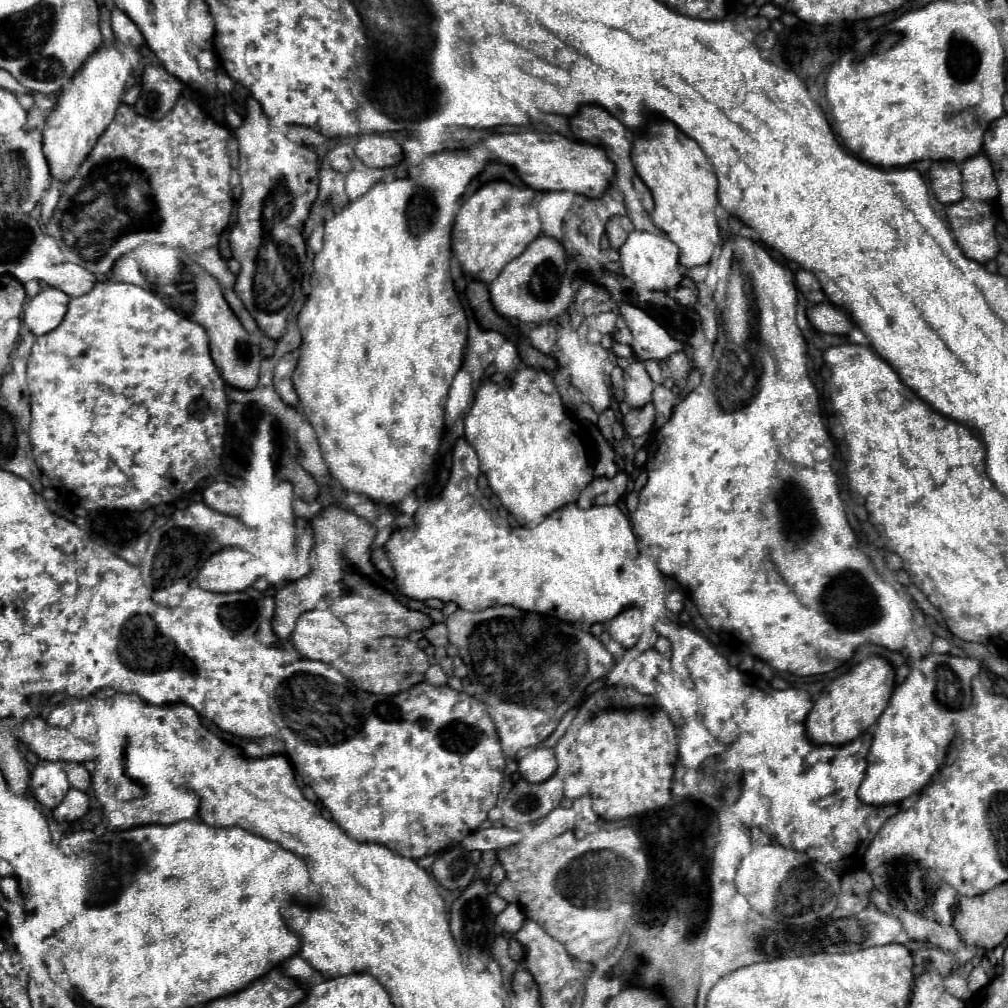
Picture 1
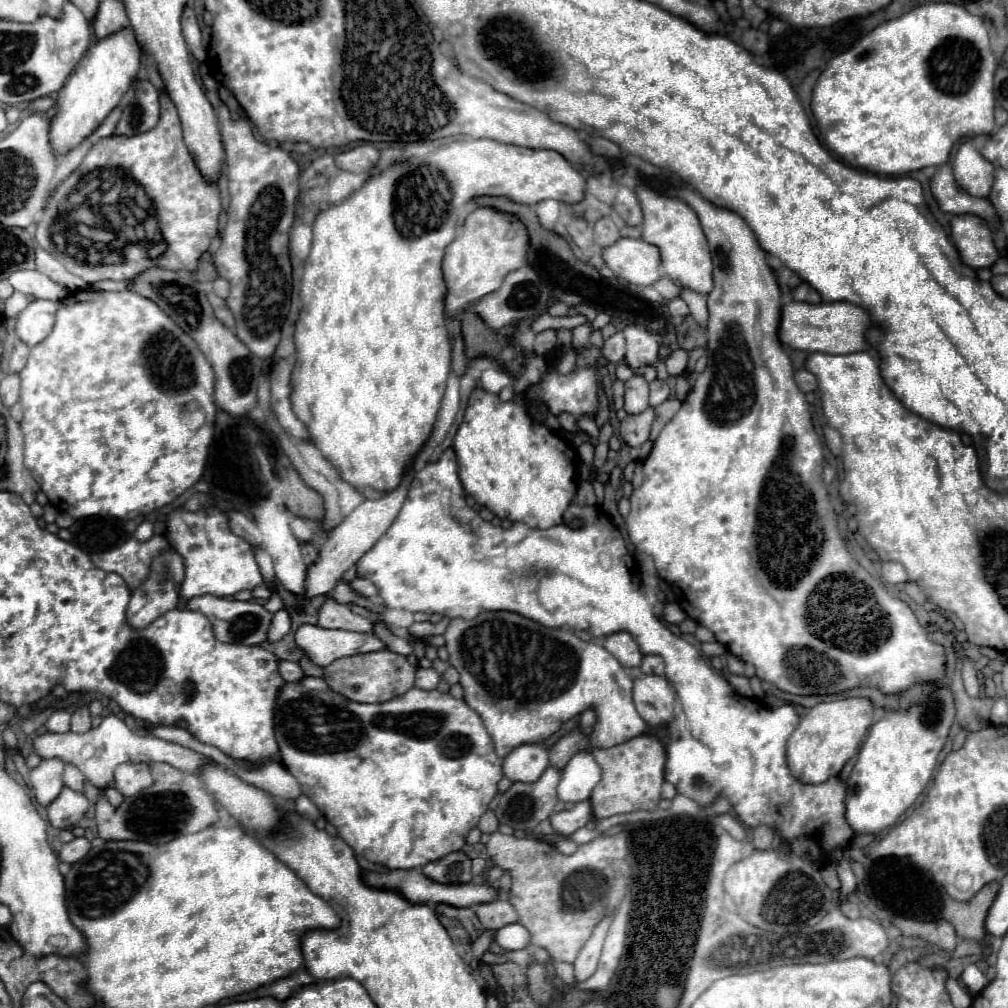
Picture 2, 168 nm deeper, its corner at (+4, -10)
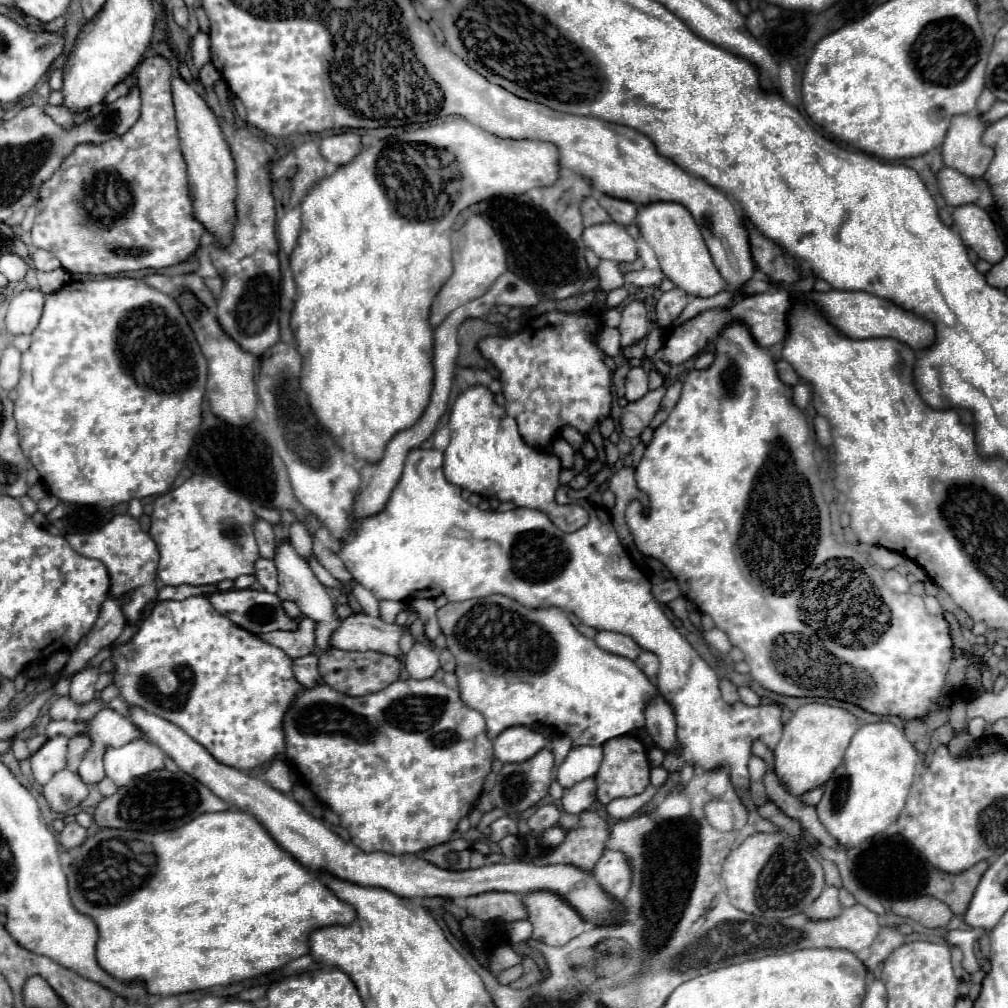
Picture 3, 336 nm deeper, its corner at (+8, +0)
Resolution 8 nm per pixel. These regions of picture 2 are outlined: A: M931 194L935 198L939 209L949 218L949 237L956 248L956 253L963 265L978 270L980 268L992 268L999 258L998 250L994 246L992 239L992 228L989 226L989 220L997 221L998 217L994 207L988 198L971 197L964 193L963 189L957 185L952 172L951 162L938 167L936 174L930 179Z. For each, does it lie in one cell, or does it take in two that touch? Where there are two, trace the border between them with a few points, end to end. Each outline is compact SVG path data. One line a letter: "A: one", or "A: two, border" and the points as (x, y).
A: two, border (950, 216), (960, 213), (975, 213), (987, 222)

